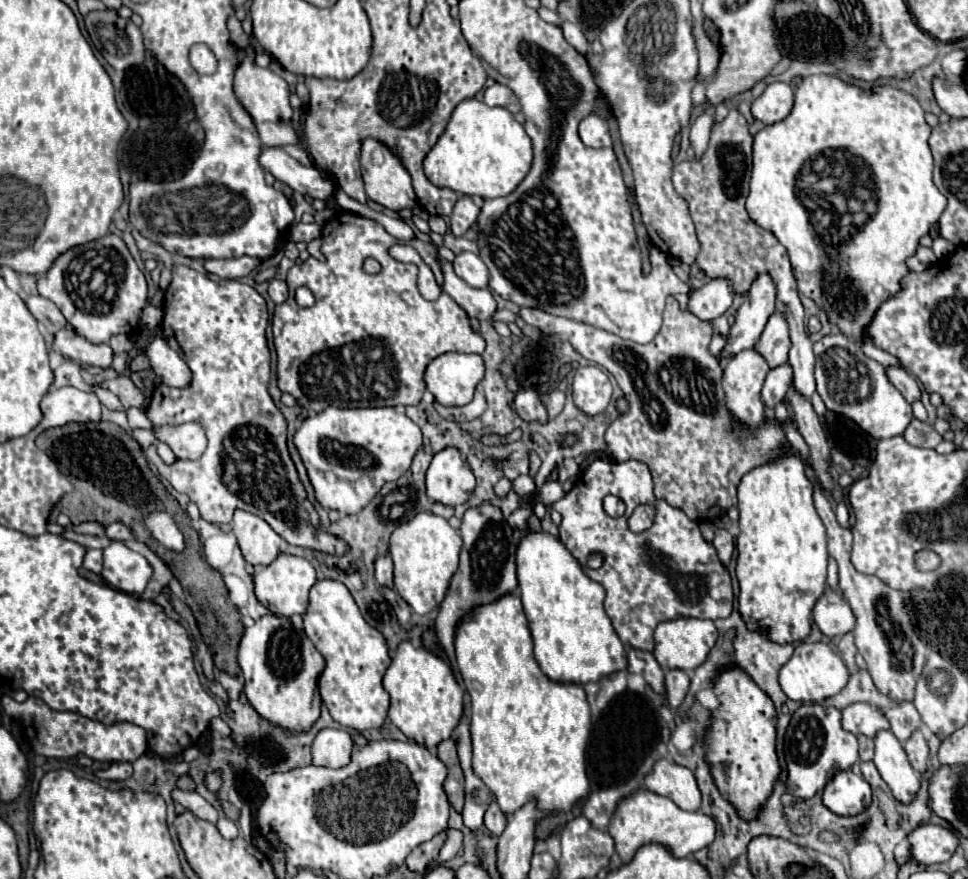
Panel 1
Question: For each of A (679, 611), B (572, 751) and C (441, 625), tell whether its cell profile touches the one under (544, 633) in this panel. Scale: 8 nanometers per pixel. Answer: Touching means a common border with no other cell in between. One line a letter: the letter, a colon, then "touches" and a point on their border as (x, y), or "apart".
A: touches (598, 583)
B: touches (533, 648)
C: touches (515, 569)

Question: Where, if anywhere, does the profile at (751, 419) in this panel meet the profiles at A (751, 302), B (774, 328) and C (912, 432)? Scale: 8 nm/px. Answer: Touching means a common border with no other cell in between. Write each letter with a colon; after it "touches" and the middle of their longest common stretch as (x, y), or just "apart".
A: touches (740, 351)
B: touches (761, 357)
C: apart

